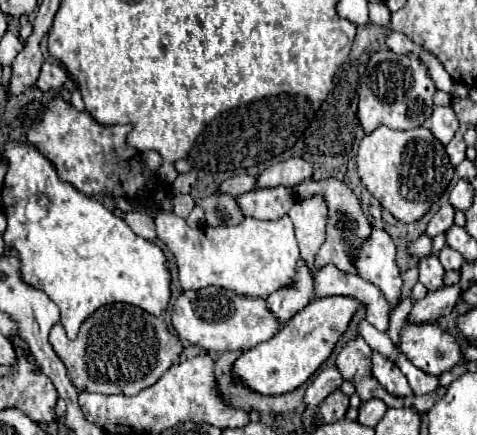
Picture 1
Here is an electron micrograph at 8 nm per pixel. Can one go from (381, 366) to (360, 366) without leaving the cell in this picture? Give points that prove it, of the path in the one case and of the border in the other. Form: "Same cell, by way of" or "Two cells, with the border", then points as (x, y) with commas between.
Two cells, with the border (373, 351), (371, 357), (371, 375), (373, 379), (376, 379), (377, 383), (380, 383), (390, 394), (400, 398), (410, 398)

